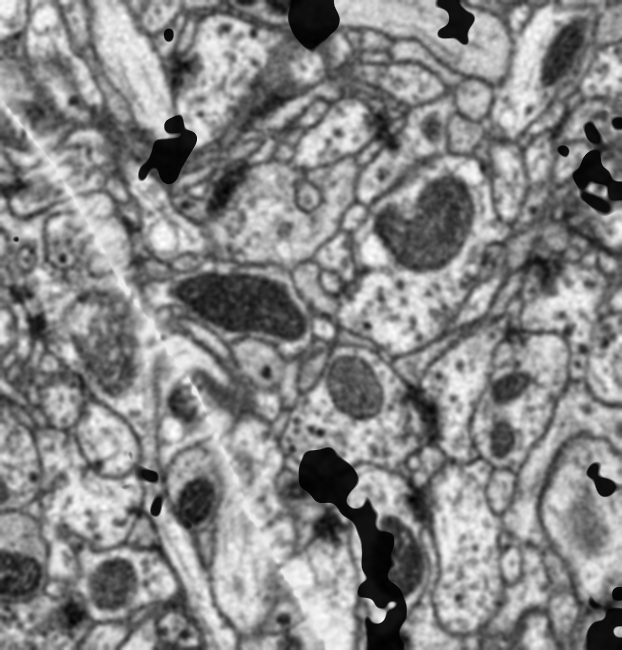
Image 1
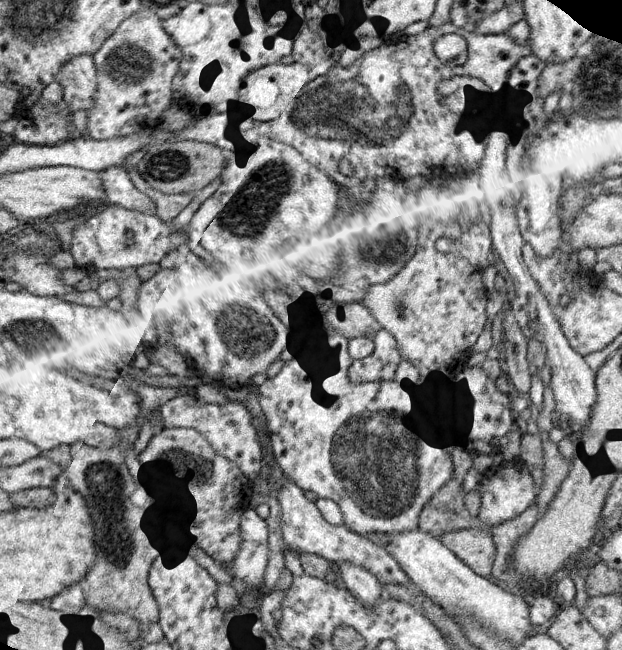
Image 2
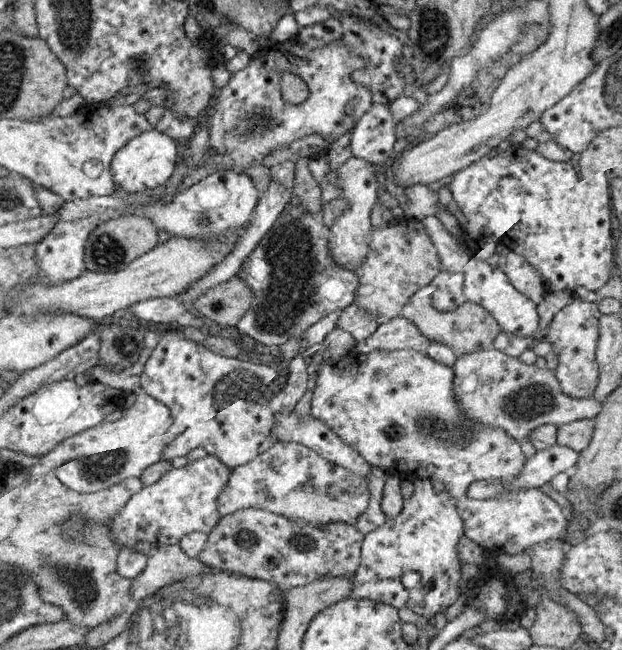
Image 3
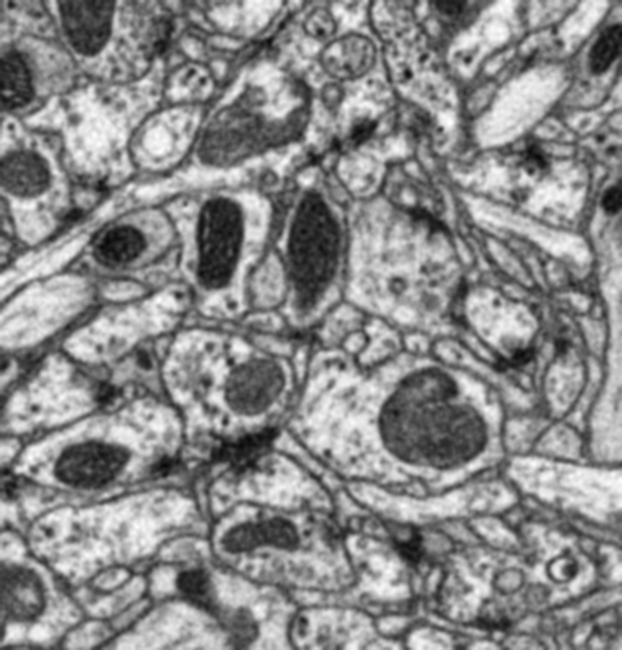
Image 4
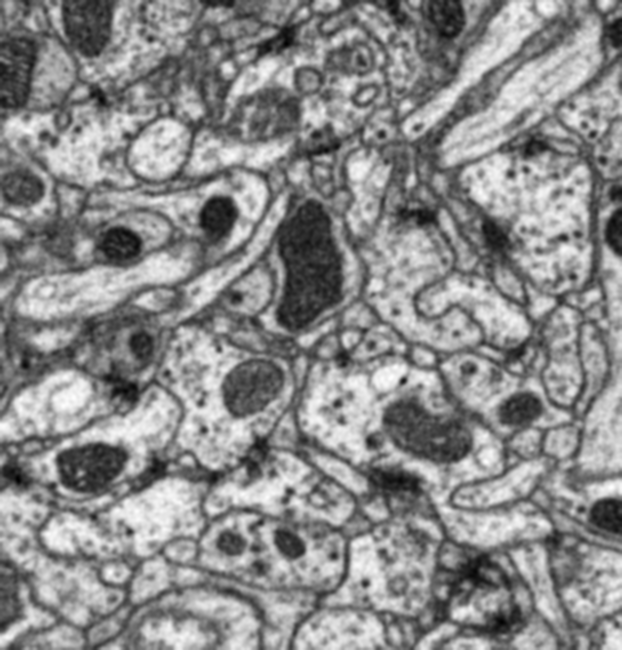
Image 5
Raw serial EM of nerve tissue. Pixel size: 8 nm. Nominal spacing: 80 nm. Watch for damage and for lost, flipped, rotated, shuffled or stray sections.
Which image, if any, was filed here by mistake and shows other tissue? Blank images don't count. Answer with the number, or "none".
none

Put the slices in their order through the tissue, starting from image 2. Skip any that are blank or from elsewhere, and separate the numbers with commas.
2, 4, 1, 5, 3

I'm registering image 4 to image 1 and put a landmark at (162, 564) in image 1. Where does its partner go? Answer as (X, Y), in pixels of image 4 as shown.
(52, 224)

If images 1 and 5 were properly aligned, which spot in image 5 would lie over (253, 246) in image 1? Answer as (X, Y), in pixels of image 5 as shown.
(370, 258)

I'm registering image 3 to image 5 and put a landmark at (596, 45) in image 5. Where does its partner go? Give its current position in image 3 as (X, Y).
(583, 52)

